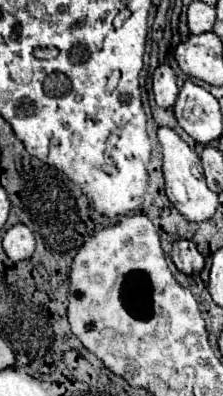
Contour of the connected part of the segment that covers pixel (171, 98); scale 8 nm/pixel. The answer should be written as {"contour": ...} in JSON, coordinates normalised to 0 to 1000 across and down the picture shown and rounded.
{"contour":[[[717,162],[691,177],[682,217],[691,217],[700,263],[726,273],[771,273],[798,242],[798,217],[789,217],[789,187],[753,162]]]}

